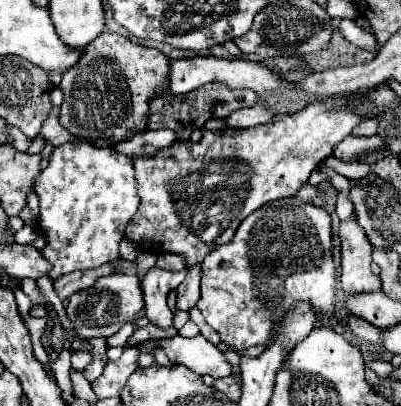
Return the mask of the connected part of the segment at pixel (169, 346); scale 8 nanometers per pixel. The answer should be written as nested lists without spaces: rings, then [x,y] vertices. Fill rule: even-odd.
[[[201,333],[191,339],[181,335],[169,339],[149,339],[137,343],[135,347],[139,347],[141,353],[153,353],[155,349],[163,349],[171,363],[185,365],[199,375],[211,375],[215,379],[231,375],[231,365],[225,361],[223,353],[215,345],[211,345]]]

